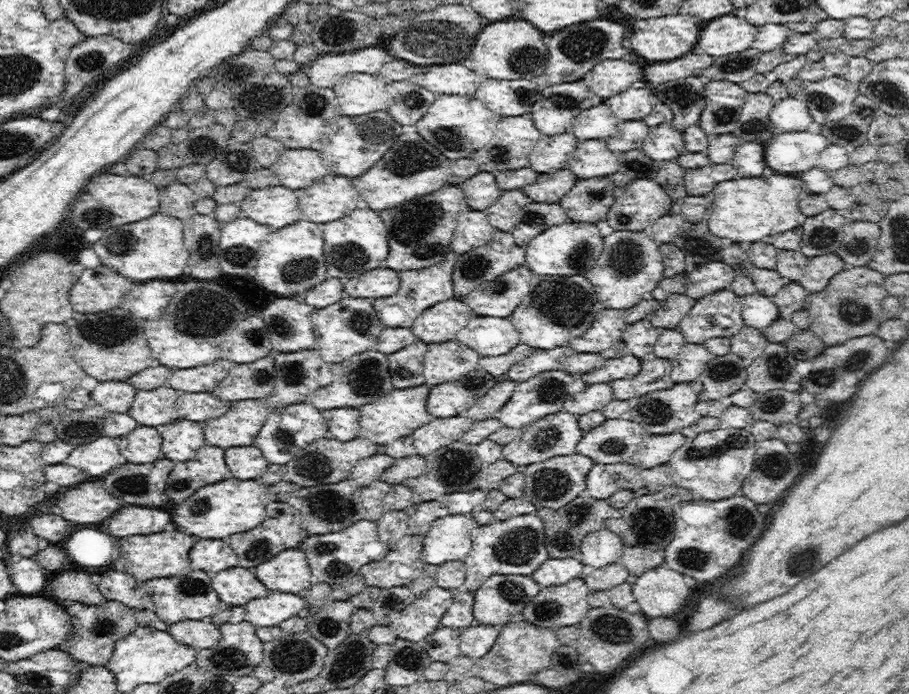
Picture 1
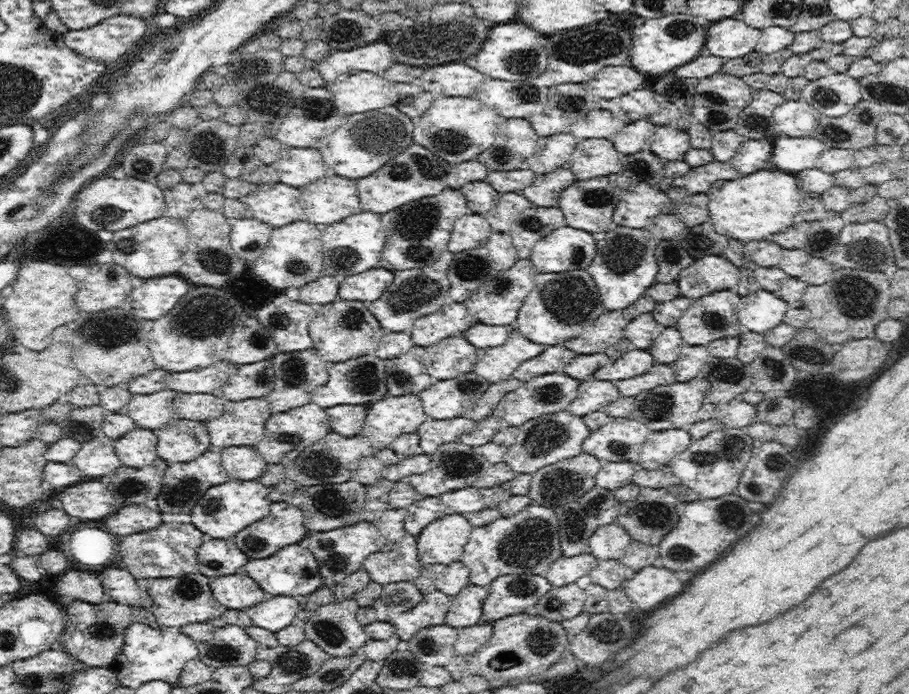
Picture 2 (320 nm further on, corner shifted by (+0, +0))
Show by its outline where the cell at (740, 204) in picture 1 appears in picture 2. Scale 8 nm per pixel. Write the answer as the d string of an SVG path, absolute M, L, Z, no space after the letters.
M768 168L744 176L734 182L716 181L709 192L709 220L718 234L730 234L732 239L743 241L770 238L792 226L792 218L800 212L805 193L798 190L796 178L778 168Z

